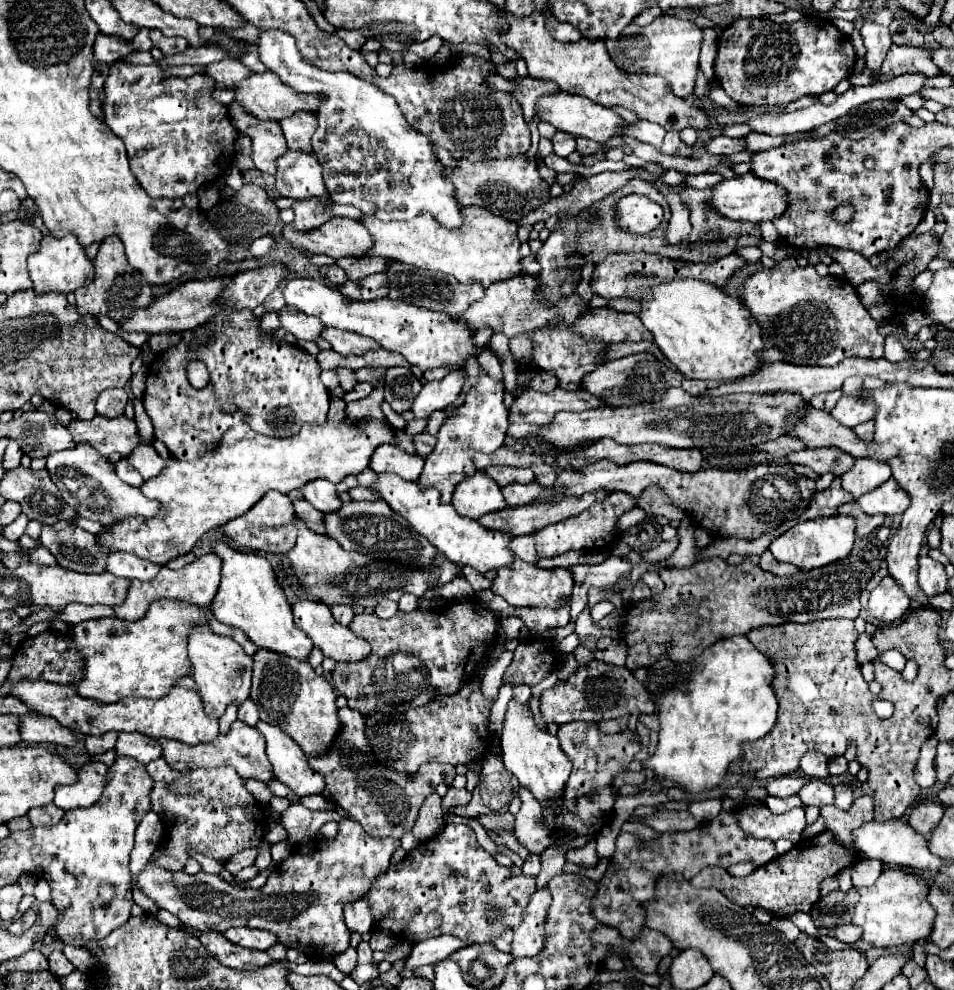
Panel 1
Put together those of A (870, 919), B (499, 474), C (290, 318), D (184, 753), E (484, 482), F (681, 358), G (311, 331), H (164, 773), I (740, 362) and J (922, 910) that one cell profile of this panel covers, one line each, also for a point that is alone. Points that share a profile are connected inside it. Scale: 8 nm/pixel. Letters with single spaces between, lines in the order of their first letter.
A J
B
C G
D
E
F I
H

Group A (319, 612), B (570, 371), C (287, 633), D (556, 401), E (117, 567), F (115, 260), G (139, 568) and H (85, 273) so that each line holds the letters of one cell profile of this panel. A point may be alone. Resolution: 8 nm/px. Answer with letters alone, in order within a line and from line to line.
A
B
C
D
E G
F
H

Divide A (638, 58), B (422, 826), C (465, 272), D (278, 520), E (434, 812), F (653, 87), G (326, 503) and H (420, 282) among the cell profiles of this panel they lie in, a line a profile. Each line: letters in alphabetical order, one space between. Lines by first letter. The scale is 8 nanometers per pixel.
A
B E
C
D
F
G
H

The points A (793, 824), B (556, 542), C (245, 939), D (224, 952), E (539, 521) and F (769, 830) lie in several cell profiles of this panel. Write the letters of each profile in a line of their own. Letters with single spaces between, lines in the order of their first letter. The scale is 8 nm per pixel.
A F
B
C
D
E

